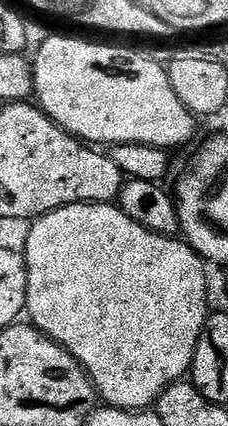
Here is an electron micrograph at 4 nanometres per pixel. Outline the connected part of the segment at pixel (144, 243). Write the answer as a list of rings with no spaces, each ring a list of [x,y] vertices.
[[[113,203],[108,204],[69,204],[64,206],[60,210],[50,212],[47,216],[40,216],[37,220],[33,221],[29,225],[30,233],[26,236],[26,248],[24,247],[24,255],[26,258],[26,269],[28,270],[28,294],[26,295],[26,312],[28,313],[29,319],[32,321],[33,327],[37,328],[38,331],[43,332],[44,335],[50,337],[51,340],[55,340],[61,348],[65,348],[75,360],[81,364],[86,375],[89,376],[90,380],[94,384],[94,390],[98,393],[99,397],[109,407],[120,408],[123,410],[146,410],[151,406],[157,405],[158,399],[164,394],[164,390],[168,390],[168,386],[179,383],[189,373],[192,362],[194,361],[194,355],[196,354],[196,346],[200,342],[200,334],[203,328],[206,326],[206,317],[208,315],[208,307],[206,308],[206,268],[207,265],[204,263],[201,256],[190,247],[189,244],[183,242],[178,238],[171,238],[169,236],[160,236],[157,232],[149,232],[149,230],[138,224],[132,217],[124,215],[121,207],[115,206]]]

